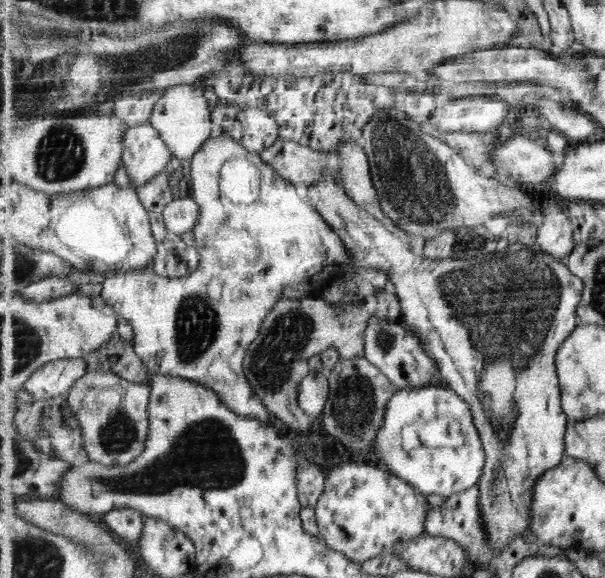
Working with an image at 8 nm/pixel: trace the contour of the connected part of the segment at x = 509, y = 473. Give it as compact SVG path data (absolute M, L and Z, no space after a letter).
M332 176L311 184L307 192L316 209L321 213L322 218L328 224L331 224L332 228L342 237L347 251L354 259L356 268L358 270L366 269L366 271L368 269L385 270L389 274L389 281L395 287L395 292L400 297L401 309L404 312L404 316L401 318L402 325L419 337L424 353L430 355L438 363L441 384L454 390L472 408L474 423L476 423L478 431L481 433L481 439L487 454L485 471L482 473L478 485L480 490L480 508L484 514L483 523L485 524L485 529L491 534L493 547L497 550L497 553L501 553L518 537L532 540L532 532L529 530L529 526L531 516L533 515L531 508L534 506L534 492L537 490L536 484L546 471L556 468L562 462L562 459L566 457L564 436L566 436L566 424L568 424L569 417L565 414L561 402L561 382L558 375L557 356L561 344L573 334L574 328L578 326L577 308L583 297L584 281L570 270L567 260L556 258L554 255L544 251L536 252L532 246L520 244L520 242L508 246L508 250L504 249L503 251L494 251L492 254L488 254L486 260L474 260L474 264L470 264L470 260L465 259L433 259L419 256L410 250L410 246L400 236L392 234L392 230L388 229L387 223L374 219L366 212L366 207L358 206L343 188L338 188Z

